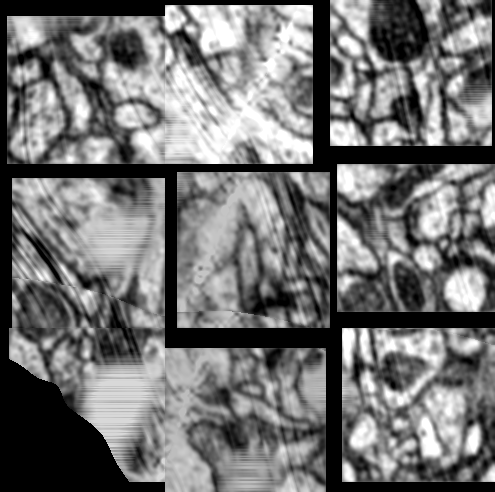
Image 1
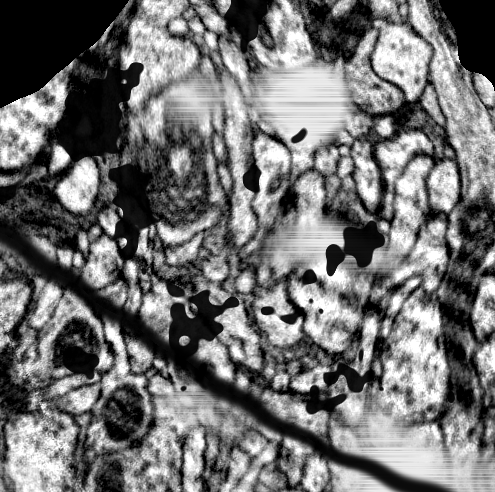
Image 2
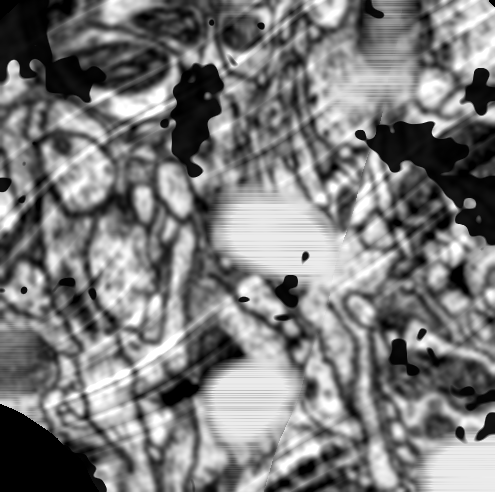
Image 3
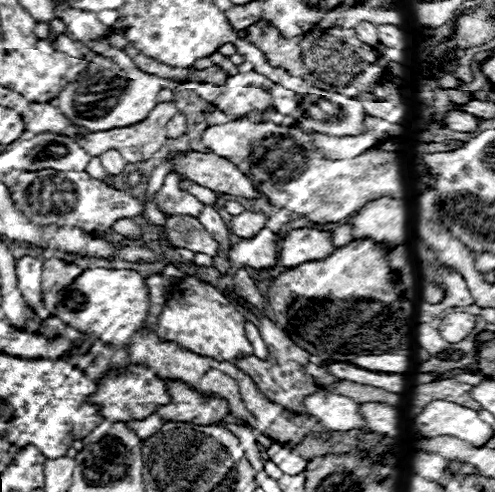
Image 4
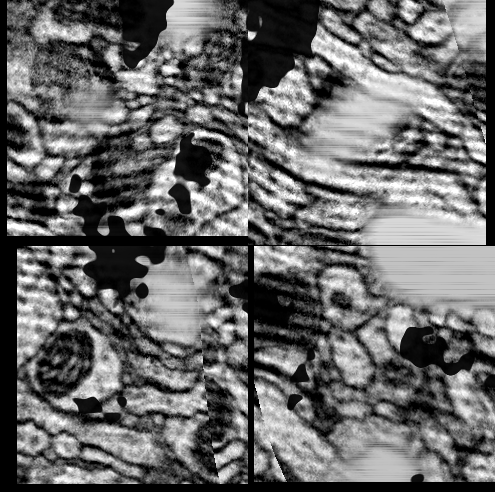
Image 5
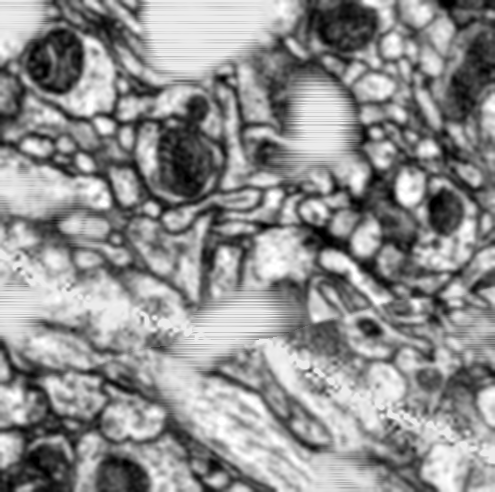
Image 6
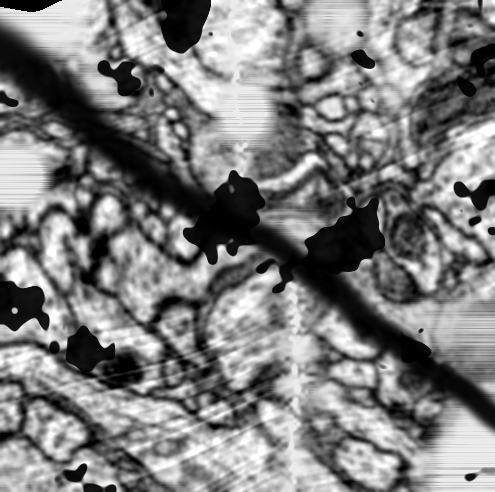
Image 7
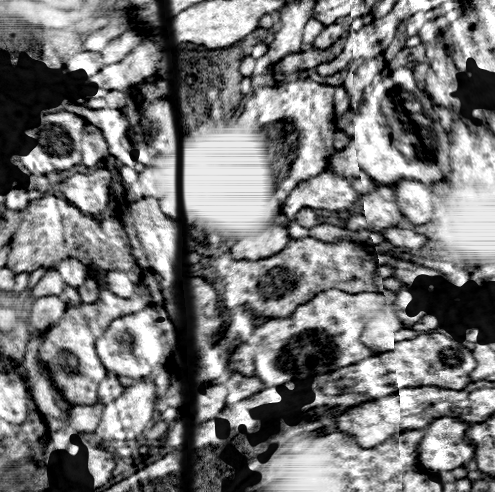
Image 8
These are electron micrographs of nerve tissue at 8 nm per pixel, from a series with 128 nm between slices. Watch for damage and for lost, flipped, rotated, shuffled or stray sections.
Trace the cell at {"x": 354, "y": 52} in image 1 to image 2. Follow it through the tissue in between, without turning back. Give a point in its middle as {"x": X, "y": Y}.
{"x": 120, "y": 487}

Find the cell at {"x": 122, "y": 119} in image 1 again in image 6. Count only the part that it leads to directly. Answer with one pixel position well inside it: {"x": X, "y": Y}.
{"x": 177, "y": 259}

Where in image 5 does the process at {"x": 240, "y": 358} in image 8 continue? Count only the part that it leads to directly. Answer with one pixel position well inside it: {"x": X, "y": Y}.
{"x": 436, "y": 139}

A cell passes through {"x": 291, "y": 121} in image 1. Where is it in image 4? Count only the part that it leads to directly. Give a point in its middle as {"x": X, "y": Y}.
{"x": 234, "y": 98}

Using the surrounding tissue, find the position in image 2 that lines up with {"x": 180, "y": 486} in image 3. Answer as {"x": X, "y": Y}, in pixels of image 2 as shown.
{"x": 426, "y": 129}

